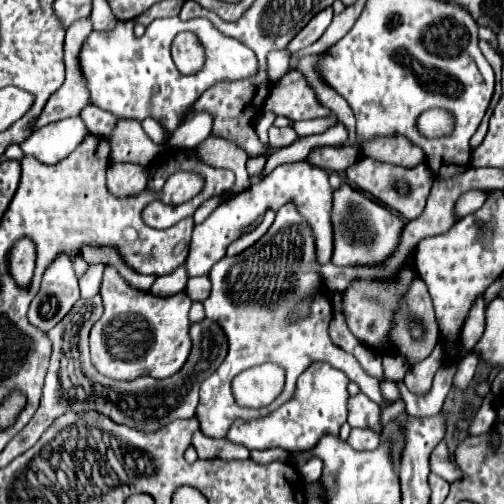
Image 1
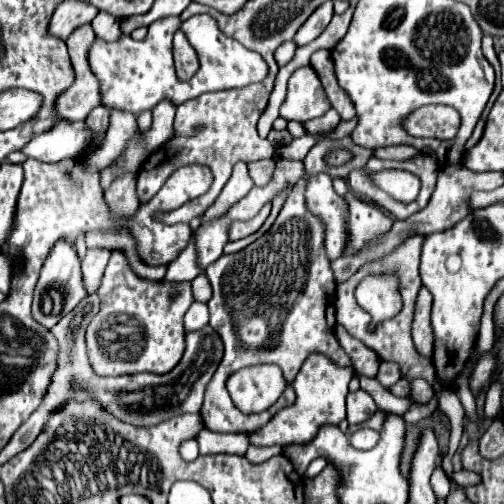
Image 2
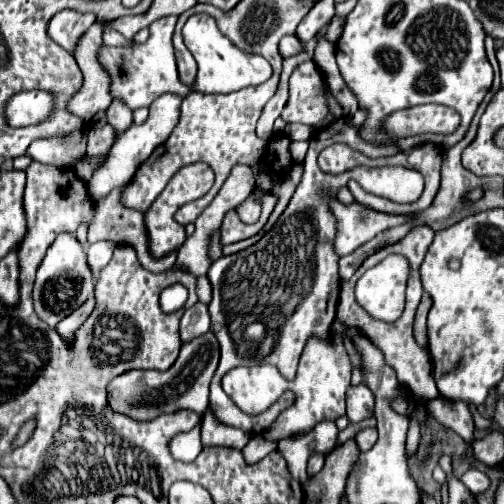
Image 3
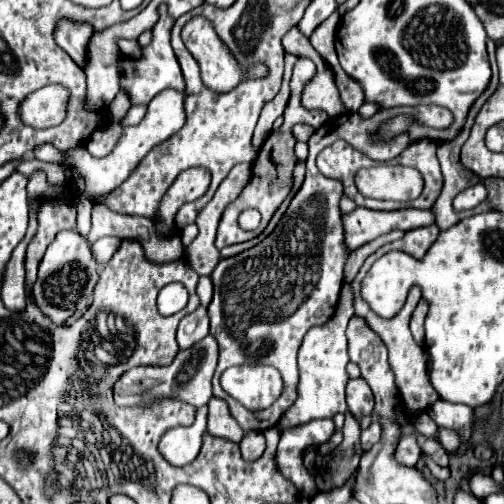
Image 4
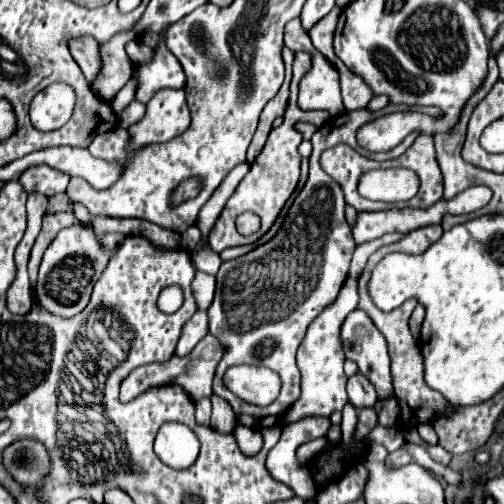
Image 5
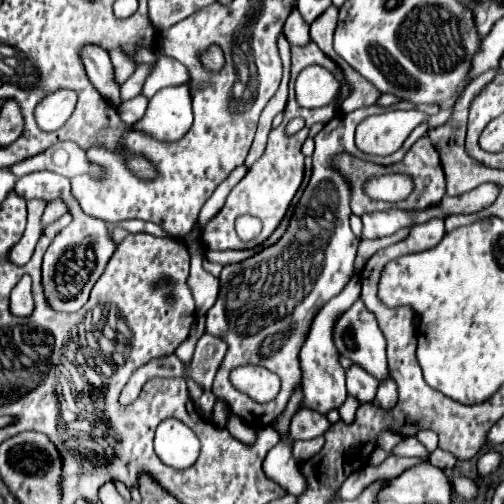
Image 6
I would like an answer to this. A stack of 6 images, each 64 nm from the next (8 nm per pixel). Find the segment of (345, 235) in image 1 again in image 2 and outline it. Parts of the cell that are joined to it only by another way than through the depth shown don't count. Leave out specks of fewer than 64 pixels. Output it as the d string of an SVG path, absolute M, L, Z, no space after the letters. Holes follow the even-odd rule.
M348 192L344 200L350 204L350 242L344 252L344 256L348 256L348 254L356 254L372 238L390 230L394 220L386 216L378 206L360 200L352 192Z

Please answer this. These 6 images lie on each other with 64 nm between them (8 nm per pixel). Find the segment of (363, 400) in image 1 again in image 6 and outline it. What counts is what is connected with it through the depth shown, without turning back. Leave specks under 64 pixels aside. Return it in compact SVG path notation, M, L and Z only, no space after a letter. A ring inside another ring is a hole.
M352 364L346 370L346 386L348 386L348 394L358 398L358 402L373 402L379 386L378 380L374 376L368 376L368 372L364 372L364 368L360 368L358 364Z

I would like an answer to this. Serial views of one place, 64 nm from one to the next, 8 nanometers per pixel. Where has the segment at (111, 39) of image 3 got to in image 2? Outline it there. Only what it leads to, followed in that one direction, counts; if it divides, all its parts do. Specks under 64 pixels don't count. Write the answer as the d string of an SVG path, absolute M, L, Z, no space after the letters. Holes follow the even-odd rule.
M100 12L94 22L92 28L96 32L96 36L100 36L102 40L118 40L122 36L120 32L120 22L114 16L108 16L108 12Z

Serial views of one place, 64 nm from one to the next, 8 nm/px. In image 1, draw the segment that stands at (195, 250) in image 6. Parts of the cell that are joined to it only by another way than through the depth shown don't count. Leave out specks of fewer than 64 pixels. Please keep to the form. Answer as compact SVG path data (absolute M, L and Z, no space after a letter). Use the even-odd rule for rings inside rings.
M206 276L190 278L188 286L186 286L186 292L194 302L204 302L208 298L208 292L210 292L210 280Z

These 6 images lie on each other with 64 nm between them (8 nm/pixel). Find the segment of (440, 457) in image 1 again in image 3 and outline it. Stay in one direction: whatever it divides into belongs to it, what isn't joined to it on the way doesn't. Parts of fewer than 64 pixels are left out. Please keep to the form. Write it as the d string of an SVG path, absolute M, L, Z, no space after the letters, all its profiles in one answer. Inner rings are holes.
M468 470L460 480L466 484L466 488L468 488L472 494L486 492L486 490L490 488L488 476L486 476L484 472L480 472L480 470Z

